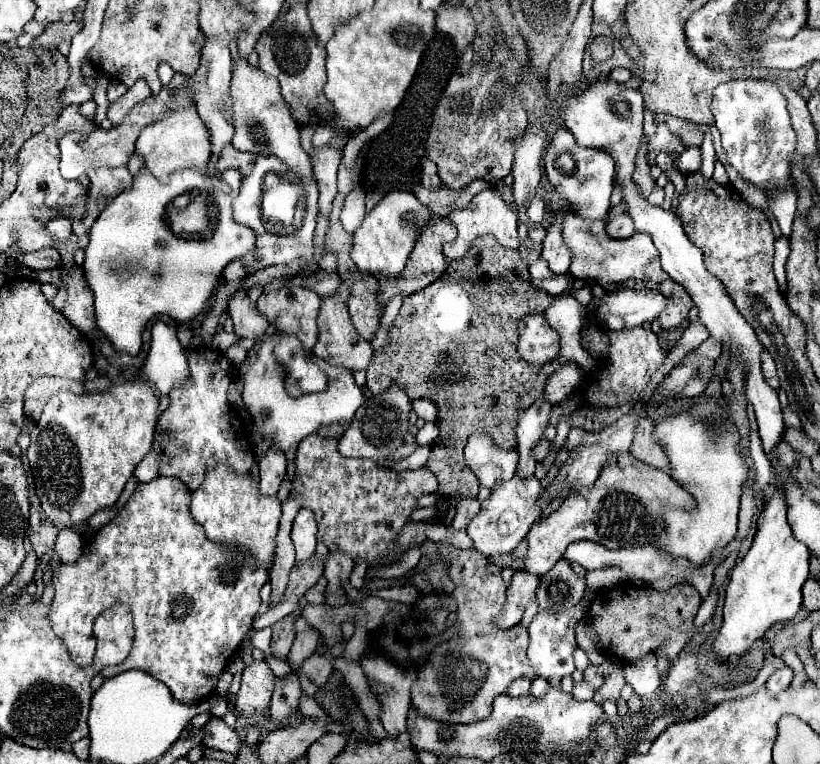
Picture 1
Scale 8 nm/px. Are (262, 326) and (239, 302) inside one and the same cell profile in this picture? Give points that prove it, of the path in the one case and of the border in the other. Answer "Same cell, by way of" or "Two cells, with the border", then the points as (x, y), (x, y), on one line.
Same cell, by way of (249, 316)

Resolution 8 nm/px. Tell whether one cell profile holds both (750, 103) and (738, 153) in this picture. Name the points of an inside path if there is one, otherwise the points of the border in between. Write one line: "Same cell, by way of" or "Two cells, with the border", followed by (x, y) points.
Same cell, by way of (739, 145)

